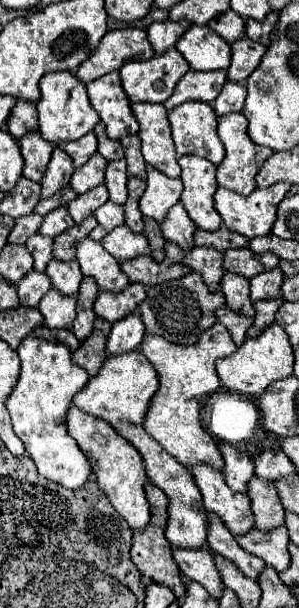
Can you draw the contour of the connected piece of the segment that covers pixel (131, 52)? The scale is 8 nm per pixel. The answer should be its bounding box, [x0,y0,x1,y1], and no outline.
[76,28,154,84]

